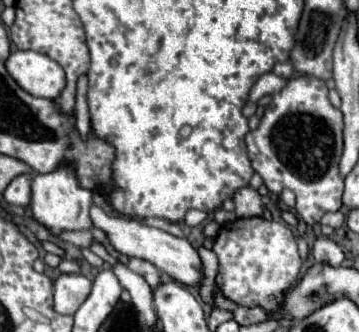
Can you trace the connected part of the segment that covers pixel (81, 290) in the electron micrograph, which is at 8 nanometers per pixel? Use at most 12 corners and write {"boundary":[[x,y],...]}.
{"boundary":[[61,274],[55,310],[75,314],[91,292],[83,274]]}

